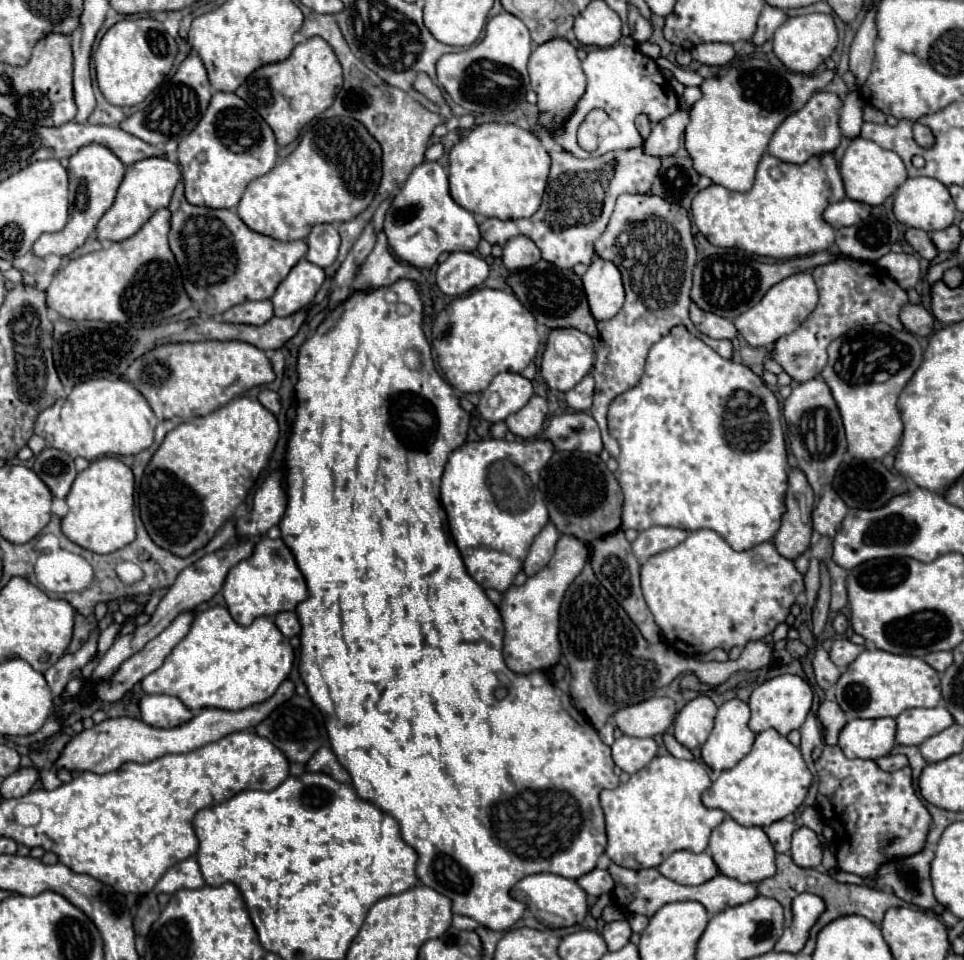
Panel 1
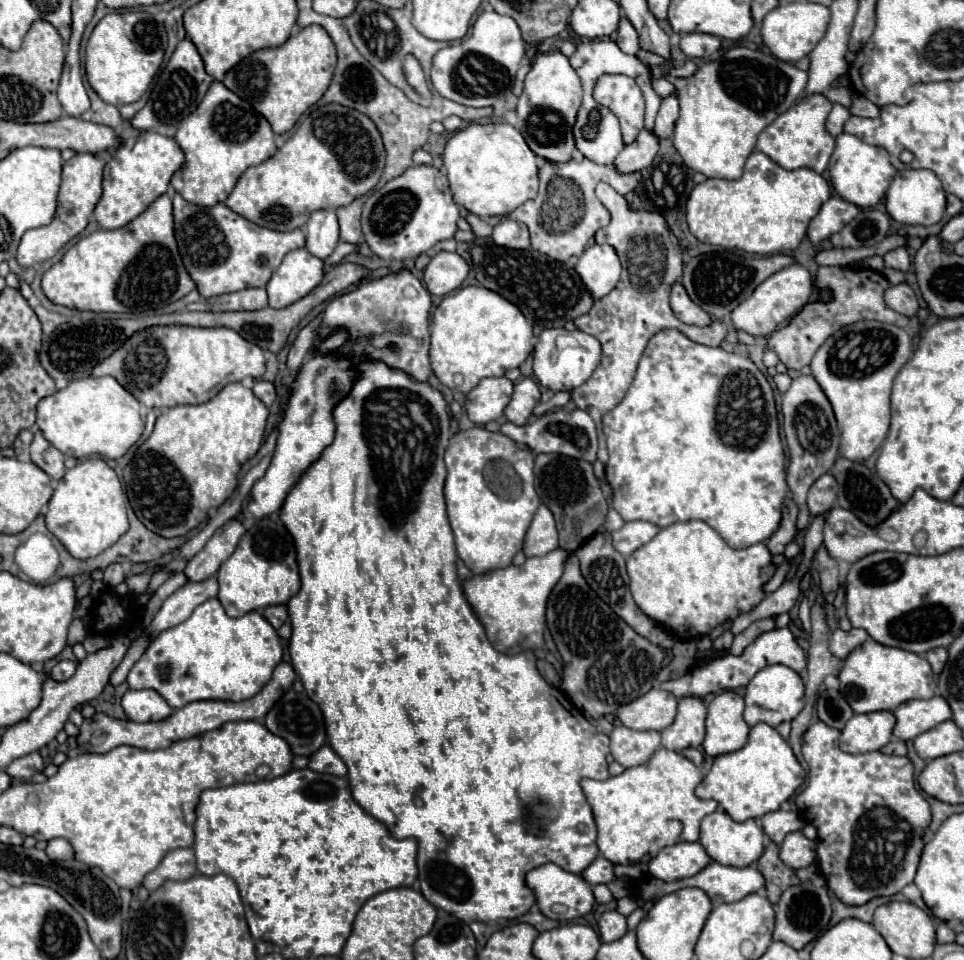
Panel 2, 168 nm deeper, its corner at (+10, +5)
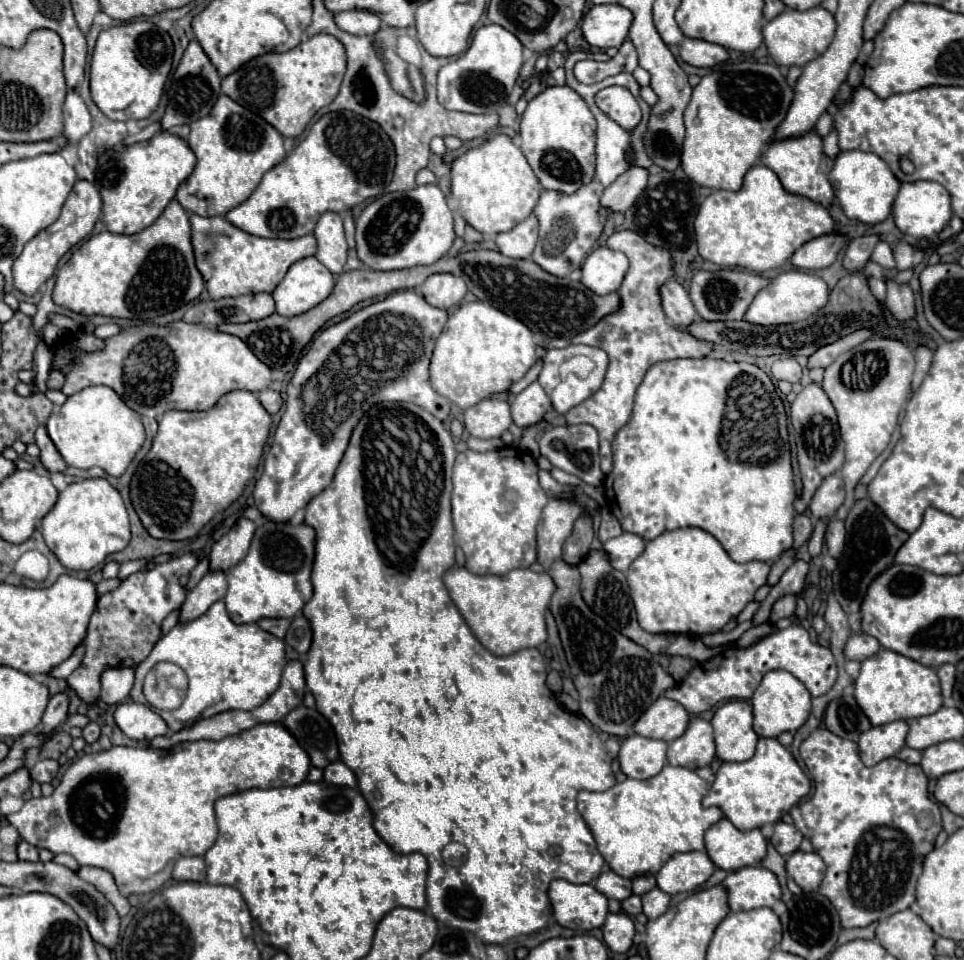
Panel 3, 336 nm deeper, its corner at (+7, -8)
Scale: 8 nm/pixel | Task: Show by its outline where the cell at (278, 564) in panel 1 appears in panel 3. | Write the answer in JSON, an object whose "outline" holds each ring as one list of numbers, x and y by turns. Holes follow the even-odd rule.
{"outline":[[267,521,261,525,251,541,249,553,243,561,239,561,233,569,229,569,227,575,227,595,225,605,229,611,229,617,233,623,257,623,263,617,295,617,303,605,311,599,313,587,311,587,311,565,313,565,313,539,315,531,307,525,289,525,289,523,271,523]]}

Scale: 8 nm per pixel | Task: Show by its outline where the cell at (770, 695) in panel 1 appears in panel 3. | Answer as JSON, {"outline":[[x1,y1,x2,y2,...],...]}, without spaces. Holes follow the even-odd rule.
{"outline":[[769,671,751,699,753,705,753,729,759,737,779,737,785,731,795,733,811,713,811,695,801,681,787,671]]}

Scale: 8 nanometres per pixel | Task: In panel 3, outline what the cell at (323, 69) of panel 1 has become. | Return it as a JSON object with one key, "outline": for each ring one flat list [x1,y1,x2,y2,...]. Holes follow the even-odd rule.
{"outline":[[313,35,287,53,267,53,251,59,227,75,221,89,233,101,269,121,283,137,299,137,315,113,337,97,345,63,345,47,333,35]]}

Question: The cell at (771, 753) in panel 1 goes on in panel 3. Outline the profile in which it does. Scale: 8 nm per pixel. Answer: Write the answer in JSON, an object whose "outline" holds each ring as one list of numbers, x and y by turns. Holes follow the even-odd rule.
{"outline":[[759,739,757,751,749,761,743,763,723,763,715,773,715,783,711,785,705,807,719,807,723,815,739,829,751,831,767,823,775,823,787,813,795,803,799,803,811,789,809,779,797,765,795,757,777,739]]}

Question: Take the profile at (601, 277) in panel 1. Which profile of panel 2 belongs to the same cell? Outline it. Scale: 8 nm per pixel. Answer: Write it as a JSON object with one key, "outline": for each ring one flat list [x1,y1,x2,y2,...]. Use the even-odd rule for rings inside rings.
{"outline":[[610,244,588,246,576,264,576,272,596,300,606,296,616,286,620,270,620,258]]}

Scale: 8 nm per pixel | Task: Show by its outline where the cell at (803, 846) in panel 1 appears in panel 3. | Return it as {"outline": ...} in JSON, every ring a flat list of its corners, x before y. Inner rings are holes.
{"outline":[[795,851,787,857,787,875,803,889,803,891,815,891,823,879,825,863,817,853,803,853]]}

